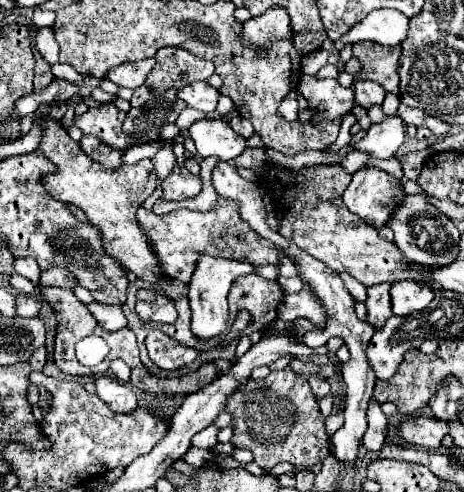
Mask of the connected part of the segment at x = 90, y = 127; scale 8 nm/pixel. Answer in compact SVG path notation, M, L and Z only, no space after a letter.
M105 103L99 109L89 109L85 115L75 117L75 125L83 133L95 135L101 141L109 143L111 147L117 147L117 149L123 151L125 147L129 149L129 145L133 143L131 137L125 135L122 131L125 117L125 111L118 109L115 105L111 105L111 103Z

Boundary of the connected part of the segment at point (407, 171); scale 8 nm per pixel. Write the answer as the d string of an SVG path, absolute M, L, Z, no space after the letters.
M415 151L415 153L407 153L407 155L397 157L397 161L401 163L403 175L407 179L411 179L411 181L417 181L419 179L419 173L423 169L423 161L425 161L427 155L429 155L429 151Z

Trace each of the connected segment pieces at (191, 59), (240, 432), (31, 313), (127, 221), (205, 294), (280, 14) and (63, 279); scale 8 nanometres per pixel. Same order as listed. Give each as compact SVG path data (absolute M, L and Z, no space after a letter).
M163 47L155 55L157 65L145 85L133 91L131 107L141 107L147 101L161 97L169 89L181 89L195 81L205 81L213 75L213 63L191 55L179 47Z
M291 367L273 371L265 379L249 379L245 387L229 395L225 411L231 411L233 447L249 449L259 467L275 467L281 461L291 463L297 471L321 471L329 451L329 437L325 433L325 419L319 411L317 399L307 383L307 377L297 375Z
M17 295L17 315L19 317L37 317L41 311L41 299L37 297L27 297L27 295Z
M37 109L39 117L35 119L35 123L45 125L43 141L39 147L59 167L59 173L43 177L45 189L55 199L59 199L63 203L75 203L77 207L81 207L87 213L87 219L95 227L101 229L105 251L111 257L119 259L127 271L131 271L133 275L137 275L143 281L159 283L161 279L165 279L165 275L161 271L161 263L155 257L149 237L145 235L145 229L141 229L141 225L135 219L137 209L157 187L155 167L153 167L151 159L141 159L135 165L123 165L119 169L105 169L101 163L97 163L97 161L89 159L89 155L85 155L81 145L65 133L65 129L61 127L59 121L43 119L49 115L49 111L51 109Z
M203 255L199 259L193 279L189 283L189 293L187 293L187 299L191 303L191 313L193 313L191 333L197 339L213 339L225 331L227 319L229 319L227 293L229 293L231 283L243 273L255 273L255 267L249 263L239 263L239 261L229 261L229 259L209 257L209 255Z
M271 7L261 17L243 23L243 43L253 49L267 49L277 39L293 39L291 21L283 7Z
M51 267L49 271L41 273L41 287L67 287L73 289L77 285L75 277L65 271L63 267Z

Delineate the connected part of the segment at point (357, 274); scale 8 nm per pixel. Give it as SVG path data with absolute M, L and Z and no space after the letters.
M269 165L263 183L275 187L275 201L283 209L281 235L297 247L301 247L301 251L323 261L333 271L347 271L365 287L395 281L421 281L429 285L435 293L443 289L437 287L437 283L429 283L429 279L425 279L423 275L423 271L431 271L437 267L409 263L409 259L401 255L395 243L383 239L375 227L369 227L369 223L357 219L357 215L353 215L345 207L341 195L351 183L351 175L345 173L339 165L315 165L303 169L303 173L299 175L293 175L291 169Z

